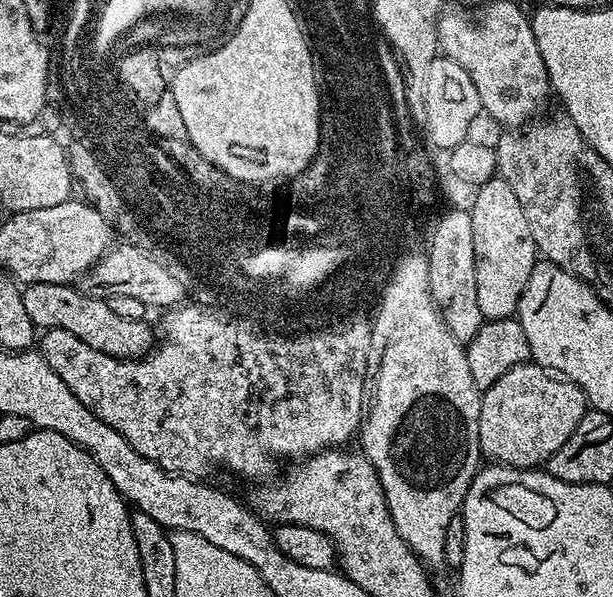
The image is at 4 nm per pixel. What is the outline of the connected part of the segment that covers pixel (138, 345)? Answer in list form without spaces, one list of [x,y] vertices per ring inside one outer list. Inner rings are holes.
[[[29,284],[23,289],[22,302],[26,305],[26,314],[30,314],[30,322],[37,329],[70,330],[74,338],[82,338],[86,346],[94,346],[94,350],[102,350],[102,354],[110,354],[118,360],[135,360],[143,358],[154,346],[146,346],[146,332],[120,332],[120,328],[92,328],[92,299],[87,291],[72,284]]]

